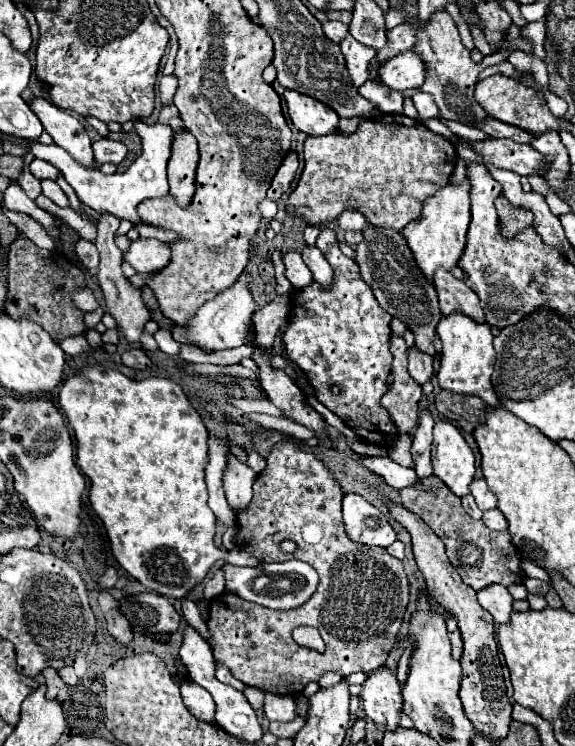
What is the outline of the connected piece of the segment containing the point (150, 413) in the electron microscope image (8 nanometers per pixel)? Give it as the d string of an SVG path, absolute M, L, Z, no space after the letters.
M88 360L88 364L74 376L68 376L62 386L60 386L60 408L66 414L74 436L76 436L76 464L80 468L80 472L92 482L90 486L90 504L94 508L94 512L100 516L100 520L106 526L110 544L112 544L112 554L116 556L118 564L132 576L136 578L142 586L146 586L150 592L162 594L166 598L176 598L180 602L184 602L186 594L204 580L208 568L218 562L218 560L226 560L228 564L236 564L236 566L258 566L258 560L252 558L248 552L242 552L238 548L234 550L220 550L214 544L214 532L216 532L216 518L212 514L212 510L208 508L208 492L206 492L206 482L204 482L204 470L208 464L208 428L202 420L202 416L196 412L196 408L192 406L192 402L188 400L188 396L184 394L184 390L166 378L146 378L146 380L132 380L128 376L124 376L118 370L112 368L104 368L100 364L96 364L94 360Z

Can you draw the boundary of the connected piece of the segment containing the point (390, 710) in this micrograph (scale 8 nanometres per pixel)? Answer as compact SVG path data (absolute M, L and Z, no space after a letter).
M388 666L374 670L362 684L360 696L364 704L364 714L368 718L372 718L380 726L386 726L386 730L398 728L402 696L396 672L388 670Z

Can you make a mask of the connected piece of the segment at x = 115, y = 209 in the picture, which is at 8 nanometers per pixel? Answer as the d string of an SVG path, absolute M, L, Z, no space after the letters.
M137 121L134 125L138 136L142 138L142 154L132 162L132 166L124 172L124 174L112 174L112 176L104 176L98 170L86 170L84 166L80 166L76 160L72 160L72 156L56 146L44 146L40 142L30 142L24 138L16 138L10 136L10 142L14 144L24 144L28 148L30 154L34 154L36 158L42 158L50 164L54 164L56 168L60 168L64 172L64 178L68 180L68 184L76 190L80 202L84 202L86 206L90 206L96 212L110 212L118 218L126 218L130 222L140 222L140 216L136 212L136 206L146 200L146 198L160 198L168 194L168 176L166 176L166 162L170 158L170 144L172 144L172 128L164 126L164 124L144 124Z

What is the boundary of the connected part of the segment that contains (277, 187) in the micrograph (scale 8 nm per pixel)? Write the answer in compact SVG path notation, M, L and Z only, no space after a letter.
M288 152L284 162L280 164L280 168L276 170L276 174L272 178L272 184L268 188L268 198L272 198L274 202L280 200L280 196L288 190L290 182L294 180L296 168L298 168L298 154L296 152Z

